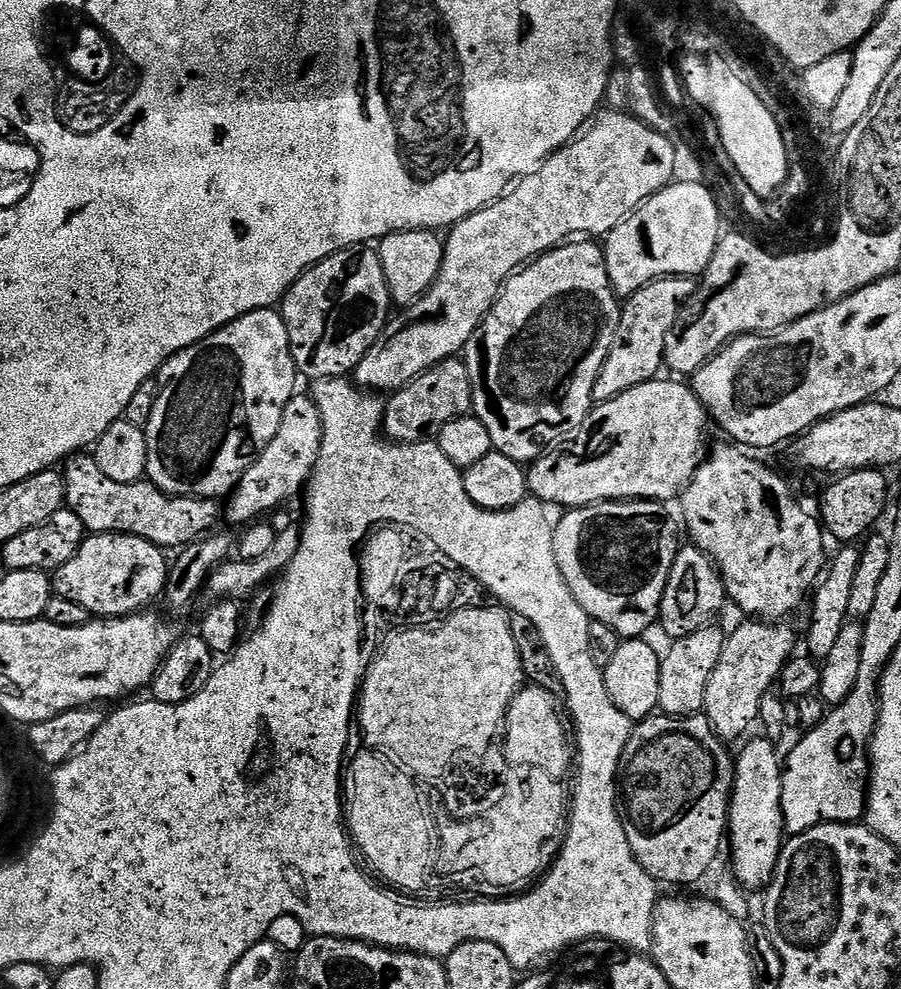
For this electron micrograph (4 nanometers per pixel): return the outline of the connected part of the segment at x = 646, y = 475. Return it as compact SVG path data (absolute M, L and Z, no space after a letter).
M663 378L647 380L644 384L639 384L622 394L618 394L613 400L605 400L597 403L582 422L582 426L571 438L549 447L538 459L531 461L527 465L529 493L539 499L545 506L557 504L560 510L601 504L604 500L658 500L668 502L671 496L673 498L679 497L684 489L688 487L688 483L692 481L694 474L700 469L701 463L705 459L706 447L704 448L704 439L708 436L710 417L708 411L702 406L700 399L696 397L695 392L692 391L687 383L681 382L676 378L668 379L672 380L663 380Z

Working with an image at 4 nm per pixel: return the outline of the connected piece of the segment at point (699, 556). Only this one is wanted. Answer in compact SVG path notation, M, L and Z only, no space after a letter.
M695 546L681 547L674 558L674 566L670 570L670 578L666 582L666 590L662 594L658 613L658 628L673 641L686 638L698 630L709 627L712 620L726 605L726 593L720 572L712 559L701 548Z

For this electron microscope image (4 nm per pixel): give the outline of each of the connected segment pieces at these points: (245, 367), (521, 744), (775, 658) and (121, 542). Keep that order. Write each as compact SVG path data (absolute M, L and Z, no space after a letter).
M260 308L245 316L239 316L217 332L212 332L202 338L197 344L190 345L186 350L176 353L161 366L158 373L159 388L154 402L154 414L150 414L147 426L148 447L151 452L150 460L154 465L149 467L146 476L149 481L159 484L161 490L172 496L202 496L205 498L224 498L236 491L236 484L244 476L244 471L249 468L257 458L270 446L270 442L278 434L278 426L282 426L282 414L290 402L290 398L297 395L296 380L298 373L296 363L290 354L290 334L286 334L286 322L279 311L272 308Z
M531 684L521 688L520 693L510 702L504 723L504 745L512 761L522 766L546 770L546 774L555 780L563 781L568 767L571 764L573 767L574 764L570 732L569 729L568 732L564 729L564 724L560 721L560 712L556 709L556 700L552 697L551 690L540 684Z
M760 618L747 622L749 624L740 624L732 633L727 633L722 658L718 658L718 666L714 666L710 682L706 682L703 715L725 742L738 739L752 723L755 725L759 721L762 698L773 691L784 663L797 651L796 636L790 629L773 626Z
M98 532L82 542L78 554L51 577L55 595L78 602L93 617L129 616L143 612L163 597L170 567L165 549L125 532Z

